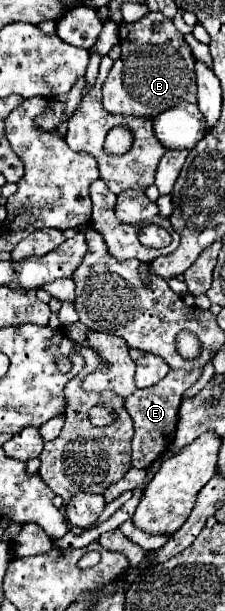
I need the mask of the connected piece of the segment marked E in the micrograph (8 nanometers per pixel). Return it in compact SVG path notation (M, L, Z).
M202 368L194 370L170 370L162 382L156 386L150 386L146 390L136 390L132 396L126 398L124 406L134 420L134 438L132 438L132 466L146 470L156 458L162 456L162 452L170 446L174 432L176 432L176 422L178 422L178 408L182 394L198 382L202 376Z

